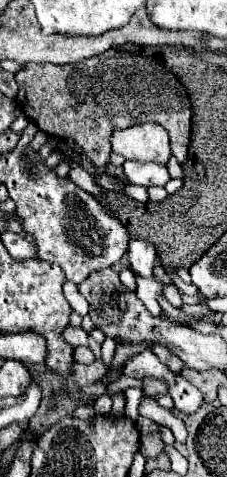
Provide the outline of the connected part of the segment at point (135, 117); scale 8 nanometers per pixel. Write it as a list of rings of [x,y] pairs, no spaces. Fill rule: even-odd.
[[[106,50],[78,64],[26,64],[16,74],[20,110],[48,136],[74,140],[98,166],[108,166],[110,134],[114,128],[130,128],[142,122],[164,126],[172,140],[172,154],[180,164],[188,158],[192,108],[188,92],[178,78],[158,60],[140,54]]]

